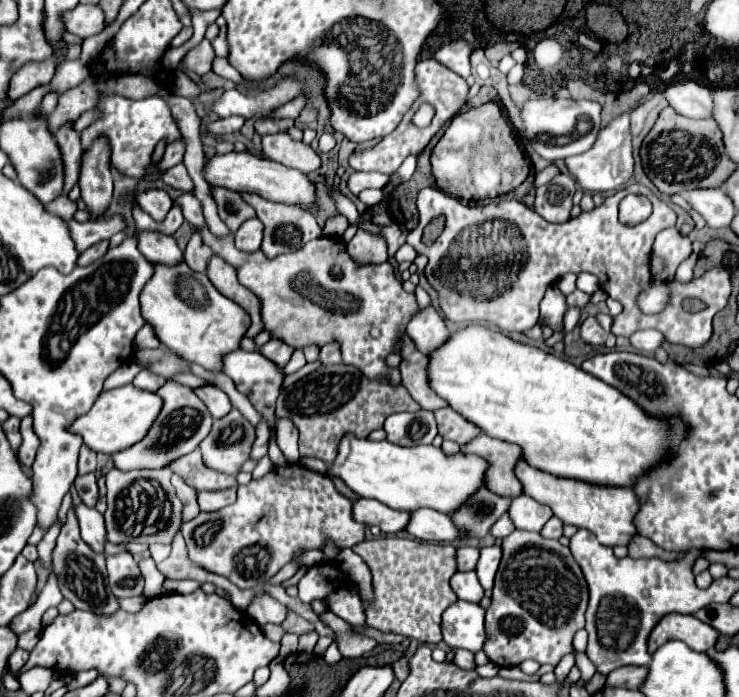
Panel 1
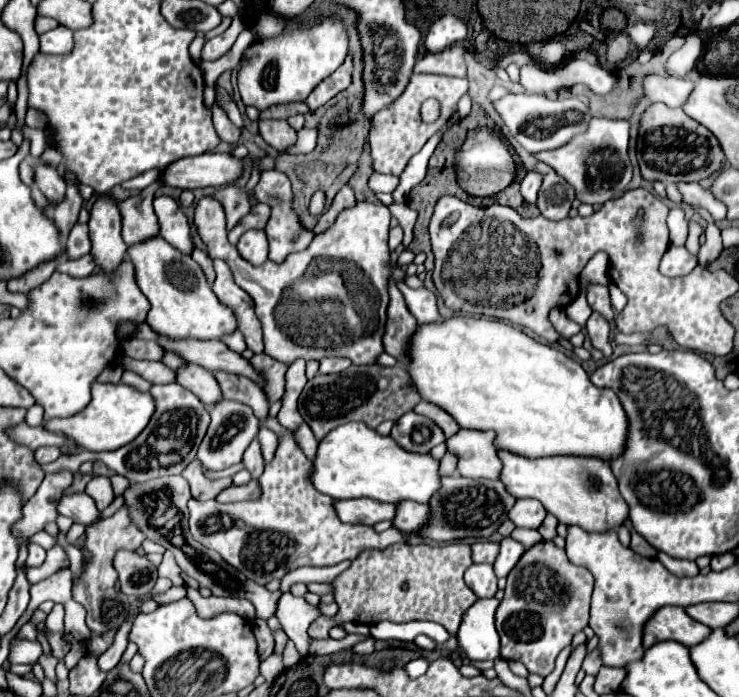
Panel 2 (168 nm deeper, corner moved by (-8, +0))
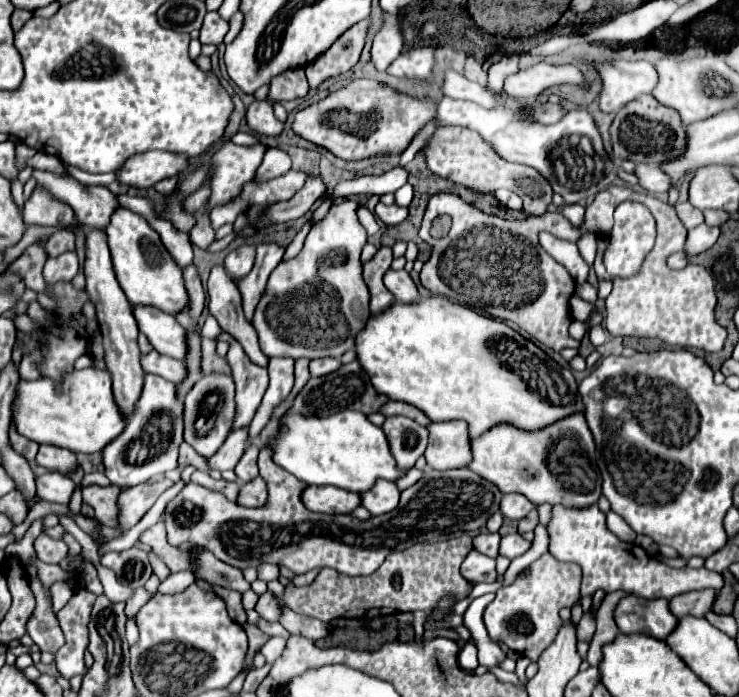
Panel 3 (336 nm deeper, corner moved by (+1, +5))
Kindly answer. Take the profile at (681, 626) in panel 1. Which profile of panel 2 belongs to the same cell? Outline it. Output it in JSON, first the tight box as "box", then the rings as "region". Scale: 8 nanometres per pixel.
{"box":[643,607,711,649],"region":[[[661,607],[655,617],[645,625],[643,645],[645,649],[661,641],[679,641],[687,647],[703,643],[711,635],[711,629],[691,619],[683,607]]]}

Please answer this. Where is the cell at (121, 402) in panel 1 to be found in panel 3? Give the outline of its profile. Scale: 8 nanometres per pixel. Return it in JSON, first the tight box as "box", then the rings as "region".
{"box":[12,368,126,454],"region":[[[98,368],[62,374],[60,390],[56,390],[54,380],[50,378],[38,378],[32,382],[20,378],[12,404],[12,422],[16,432],[38,444],[68,448],[76,454],[100,452],[126,428],[126,420],[118,414],[118,406],[112,398],[110,382],[108,370]]]}

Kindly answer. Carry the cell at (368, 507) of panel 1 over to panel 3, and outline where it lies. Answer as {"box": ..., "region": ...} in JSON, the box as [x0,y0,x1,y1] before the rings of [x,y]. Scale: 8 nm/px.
{"box":[302,486,360,514],"region":[[[306,486],[302,490],[302,502],[312,512],[350,514],[356,506],[360,506],[360,496],[334,486]]]}

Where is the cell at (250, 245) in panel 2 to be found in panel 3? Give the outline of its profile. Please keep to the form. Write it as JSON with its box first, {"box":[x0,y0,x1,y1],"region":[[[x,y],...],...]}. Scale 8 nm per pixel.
{"box":[224,246,256,282],"region":[[[240,246],[234,252],[230,252],[224,260],[224,268],[228,272],[228,276],[238,282],[242,280],[254,266],[254,258],[256,258],[256,248],[254,246]]]}

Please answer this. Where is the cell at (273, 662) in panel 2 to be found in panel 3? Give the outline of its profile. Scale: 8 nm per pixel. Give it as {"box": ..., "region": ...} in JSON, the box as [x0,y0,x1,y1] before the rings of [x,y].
{"box":[262,638,286,664],"region":[[[270,638],[264,646],[262,646],[262,654],[266,658],[268,664],[272,664],[276,658],[280,658],[280,654],[286,648],[286,640],[284,638]]]}

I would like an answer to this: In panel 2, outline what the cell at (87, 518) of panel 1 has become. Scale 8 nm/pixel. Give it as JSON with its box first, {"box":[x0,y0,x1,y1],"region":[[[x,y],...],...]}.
{"box":[59,493,101,527],"region":[[[87,493],[65,495],[63,501],[59,503],[59,513],[73,519],[73,523],[81,523],[85,527],[95,525],[101,519],[101,513],[95,501]]]}

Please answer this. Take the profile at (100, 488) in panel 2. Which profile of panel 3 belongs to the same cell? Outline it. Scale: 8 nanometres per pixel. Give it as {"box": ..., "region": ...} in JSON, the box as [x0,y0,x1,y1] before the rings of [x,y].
{"box":[82,486,120,530],"region":[[[86,486],[82,488],[82,498],[86,504],[90,504],[96,512],[96,520],[104,526],[118,530],[118,494],[120,488],[114,486]]]}

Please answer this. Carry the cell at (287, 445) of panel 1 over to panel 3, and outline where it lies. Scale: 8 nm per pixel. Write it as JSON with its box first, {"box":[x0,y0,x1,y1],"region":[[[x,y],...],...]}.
{"box":[248,358,294,444],"region":[[[272,358],[268,364],[270,372],[270,386],[264,394],[264,400],[254,416],[254,420],[248,426],[248,444],[258,438],[262,428],[272,418],[274,408],[290,394],[294,384],[294,360],[292,358]]]}

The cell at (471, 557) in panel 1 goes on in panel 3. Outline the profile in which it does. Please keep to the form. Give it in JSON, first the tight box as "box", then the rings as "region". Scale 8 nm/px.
{"box":[474,534,500,558],"region":[[[478,534],[474,536],[474,548],[490,558],[498,556],[498,546],[500,546],[500,534]]]}

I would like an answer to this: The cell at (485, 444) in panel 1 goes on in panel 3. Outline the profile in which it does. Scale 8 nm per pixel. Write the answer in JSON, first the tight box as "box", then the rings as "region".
{"box":[424,420,470,470],"region":[[[462,420],[432,422],[426,428],[430,432],[430,442],[424,456],[430,468],[452,470],[468,466],[470,442],[466,432],[466,422]]]}

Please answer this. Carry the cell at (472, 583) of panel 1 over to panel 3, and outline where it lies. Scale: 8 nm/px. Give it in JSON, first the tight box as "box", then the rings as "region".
{"box":[462,550,496,584],"region":[[[472,550],[462,562],[462,576],[474,584],[496,582],[496,560]]]}

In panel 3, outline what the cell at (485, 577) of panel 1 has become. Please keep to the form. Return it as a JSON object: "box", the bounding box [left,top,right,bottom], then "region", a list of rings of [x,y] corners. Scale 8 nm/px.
{"box":[500,534,532,558],"region":[[[508,534],[502,538],[502,544],[500,544],[500,554],[506,556],[506,558],[516,558],[516,556],[522,556],[526,550],[532,548],[532,542],[522,538],[520,534]]]}

